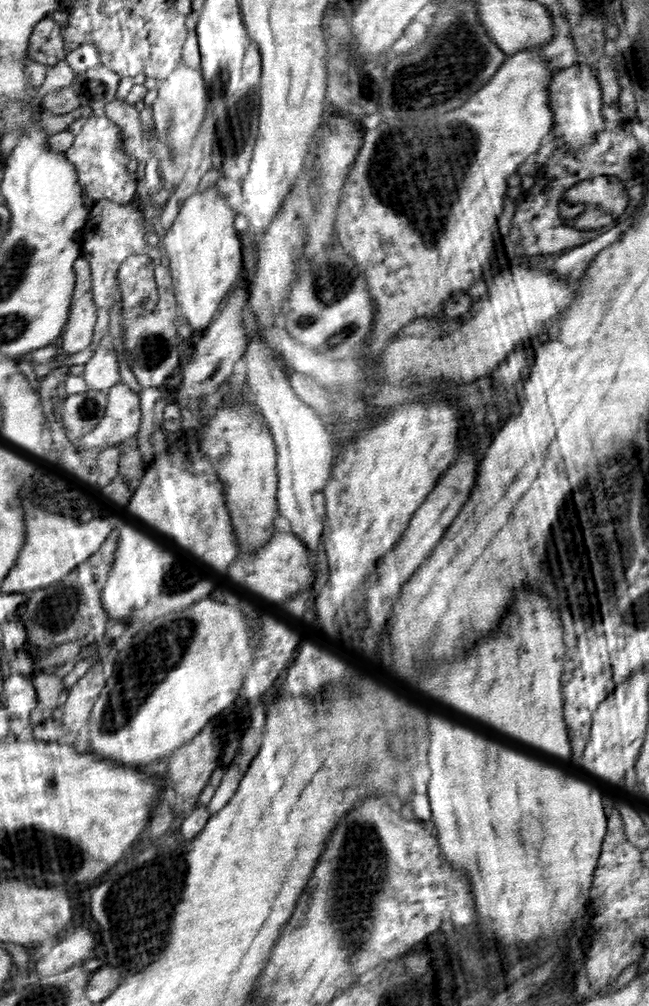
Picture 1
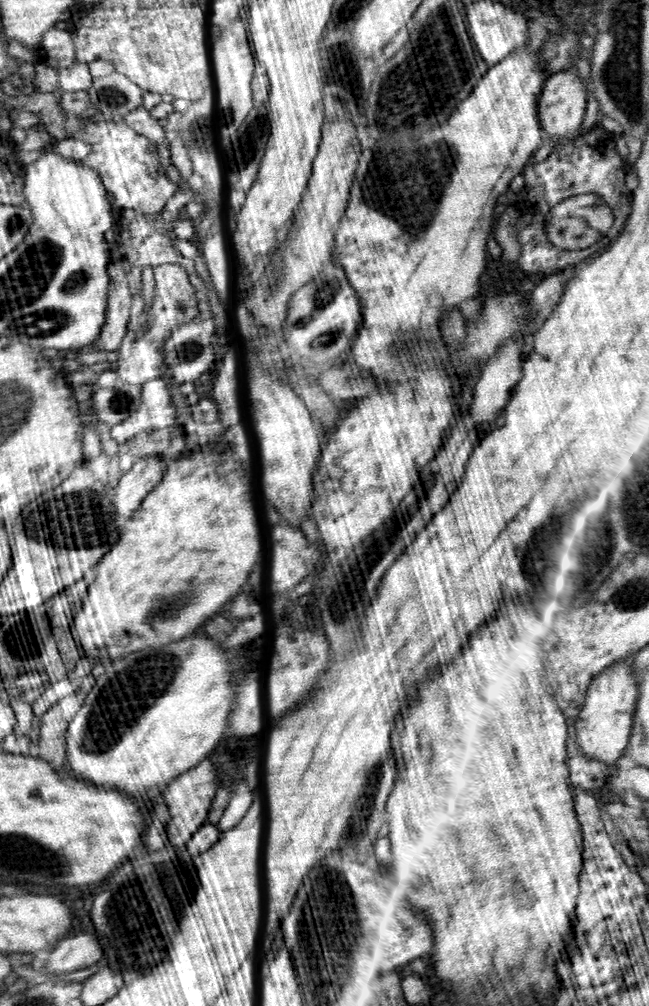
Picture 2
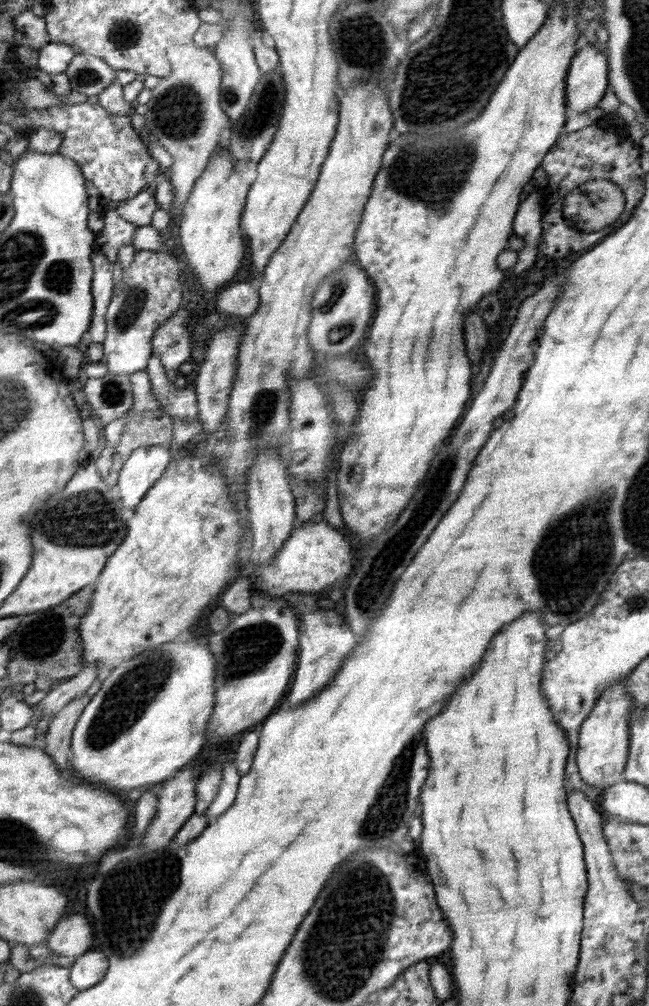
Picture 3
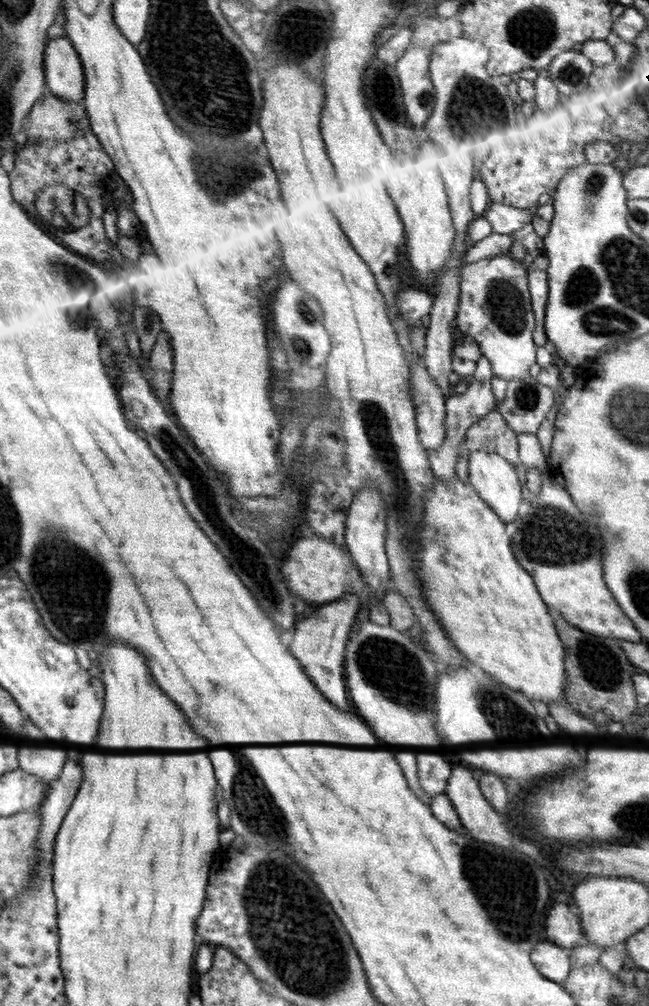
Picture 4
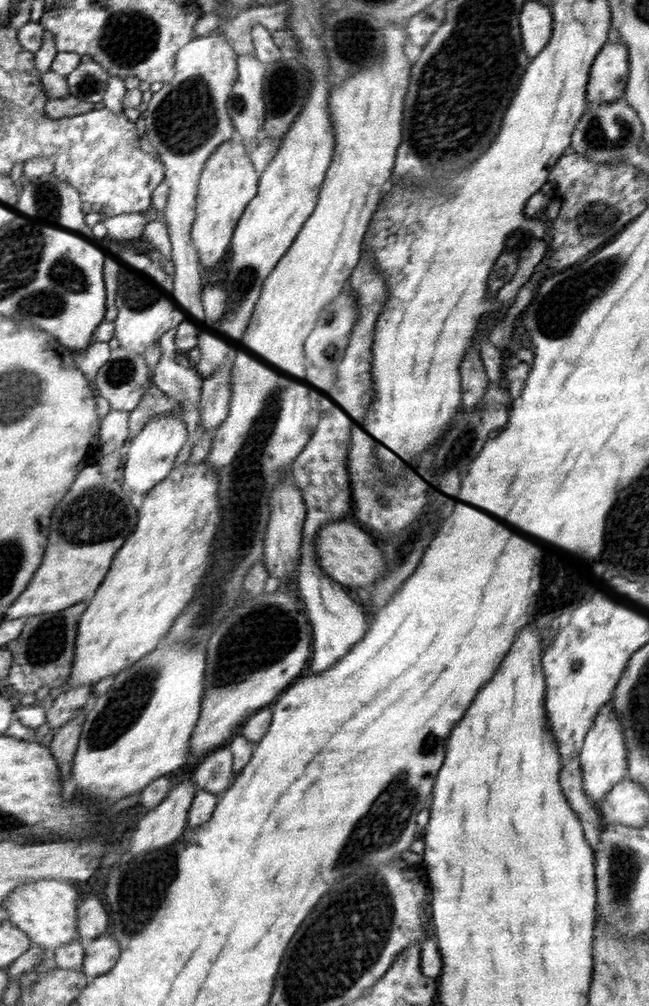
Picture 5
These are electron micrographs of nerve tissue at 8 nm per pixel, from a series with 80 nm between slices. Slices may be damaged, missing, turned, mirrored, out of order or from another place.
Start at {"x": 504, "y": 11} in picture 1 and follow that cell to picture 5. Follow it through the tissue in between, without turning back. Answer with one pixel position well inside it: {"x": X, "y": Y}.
{"x": 538, "y": 20}

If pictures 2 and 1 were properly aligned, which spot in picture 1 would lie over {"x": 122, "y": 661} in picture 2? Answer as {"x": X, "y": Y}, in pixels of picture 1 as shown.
{"x": 142, "y": 635}

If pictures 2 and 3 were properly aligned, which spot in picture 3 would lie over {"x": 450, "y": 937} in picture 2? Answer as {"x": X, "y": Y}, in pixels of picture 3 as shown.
{"x": 473, "y": 935}

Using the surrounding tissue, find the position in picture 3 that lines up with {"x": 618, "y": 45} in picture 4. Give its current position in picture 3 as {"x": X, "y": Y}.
{"x": 38, "y": 46}

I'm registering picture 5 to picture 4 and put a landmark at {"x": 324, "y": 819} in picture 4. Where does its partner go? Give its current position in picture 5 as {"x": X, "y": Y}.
{"x": 317, "y": 823}

